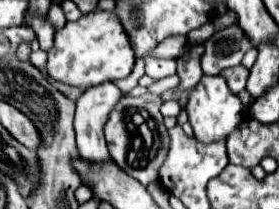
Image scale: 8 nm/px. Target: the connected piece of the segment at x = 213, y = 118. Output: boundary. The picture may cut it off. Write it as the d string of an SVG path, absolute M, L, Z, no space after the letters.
M203 75L201 81L197 83L197 87L193 87L189 101L187 101L187 115L189 115L189 123L195 131L197 141L201 143L213 143L213 141L227 141L229 133L233 133L233 129L237 129L237 125L241 125L245 121L245 105L241 105L241 101L237 99L237 95L233 95L225 83L223 77L215 75Z

